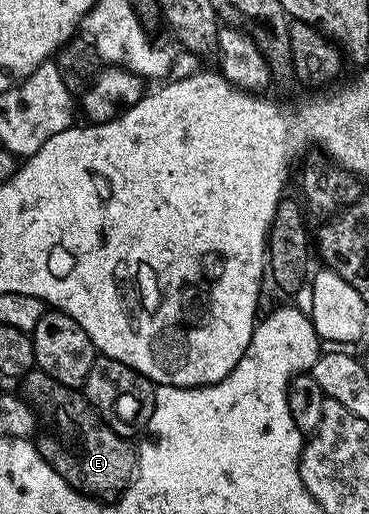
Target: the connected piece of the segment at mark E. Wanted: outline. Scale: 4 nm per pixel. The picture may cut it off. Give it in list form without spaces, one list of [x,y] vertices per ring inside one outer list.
[[[38,368],[24,374],[21,385],[21,397],[37,419],[41,456],[73,489],[88,496],[115,496],[131,485],[137,469],[136,447],[105,425],[76,387],[61,384]]]

